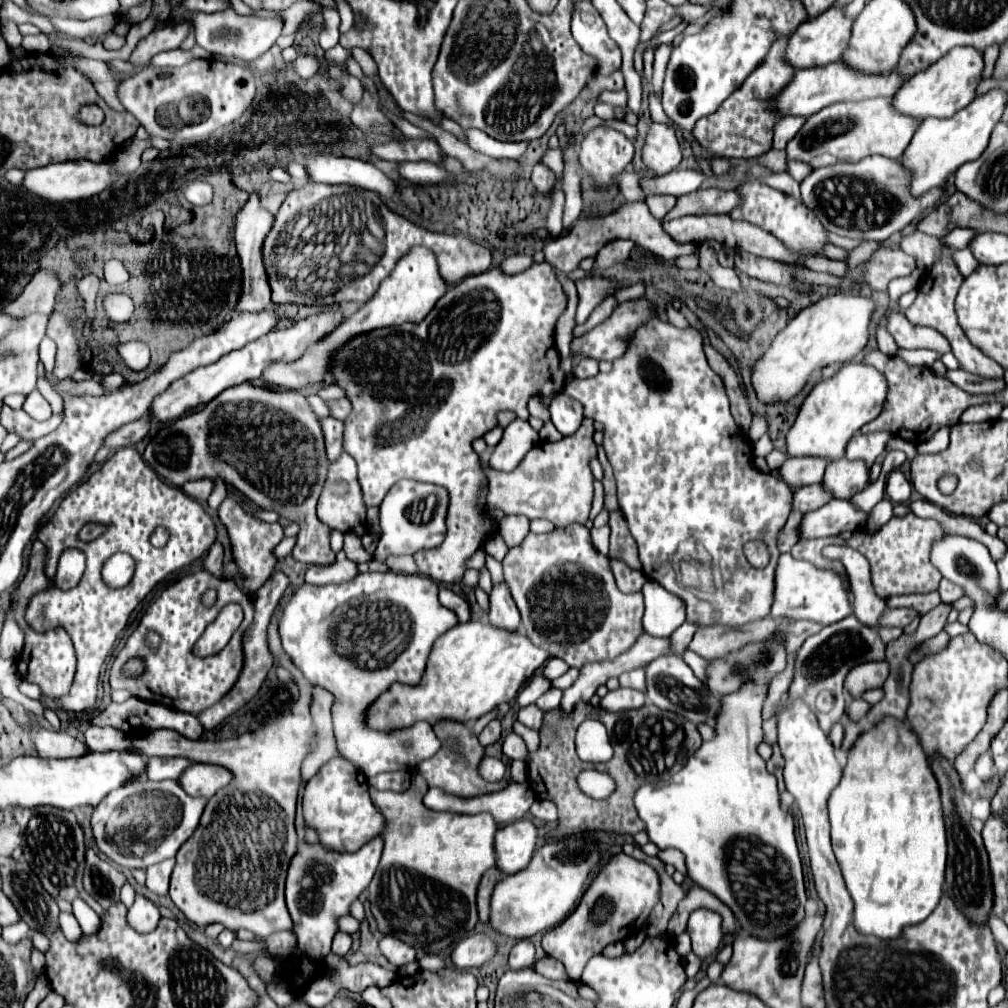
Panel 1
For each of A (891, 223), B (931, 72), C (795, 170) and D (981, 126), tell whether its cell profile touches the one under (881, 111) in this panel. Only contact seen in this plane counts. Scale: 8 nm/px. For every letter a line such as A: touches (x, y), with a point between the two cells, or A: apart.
A: touches (857, 160)
B: touches (903, 113)
C: touches (801, 161)
D: touches (910, 140)

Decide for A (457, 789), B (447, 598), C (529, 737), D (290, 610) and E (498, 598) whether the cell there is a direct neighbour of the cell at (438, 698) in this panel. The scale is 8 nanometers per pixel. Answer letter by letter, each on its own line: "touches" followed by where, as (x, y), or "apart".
A: touches (451, 720)
B: touches (466, 621)
C: apart
D: touches (405, 684)
E: touches (501, 628)

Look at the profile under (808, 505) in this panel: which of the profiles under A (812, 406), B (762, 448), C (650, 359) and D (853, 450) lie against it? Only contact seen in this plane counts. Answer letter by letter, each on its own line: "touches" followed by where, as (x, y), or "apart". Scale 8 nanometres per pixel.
A: apart
B: apart
C: touches (791, 499)
D: apart

